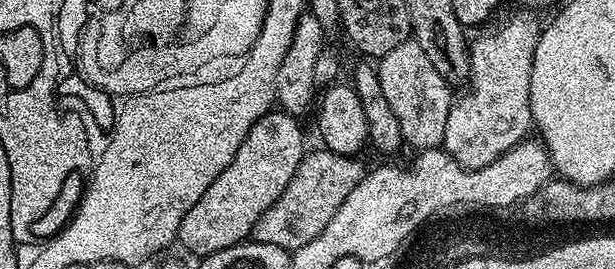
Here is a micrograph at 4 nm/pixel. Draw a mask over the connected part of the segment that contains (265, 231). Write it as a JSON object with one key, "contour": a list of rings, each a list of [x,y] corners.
{"contour":[[[325,149],[307,150],[303,155],[292,181],[288,181],[288,189],[280,193],[276,205],[260,217],[254,226],[253,242],[264,245],[276,245],[280,249],[293,253],[300,245],[308,245],[308,241],[320,237],[324,233],[324,225],[332,221],[336,209],[344,205],[344,199],[356,185],[366,176],[367,168],[362,167],[361,158],[353,155],[337,155]]]}

